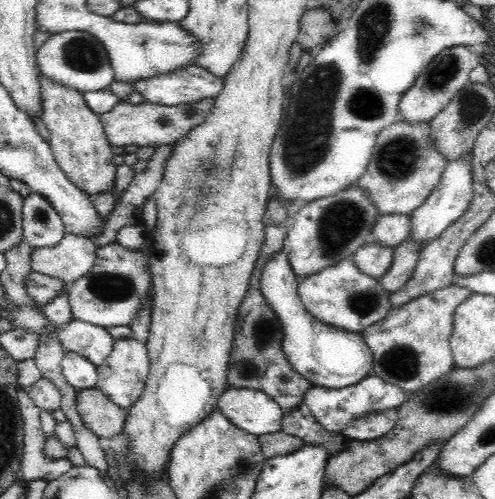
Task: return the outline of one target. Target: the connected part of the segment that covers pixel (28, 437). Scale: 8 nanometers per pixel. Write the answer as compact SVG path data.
M25 388L18 389L17 398L25 432L20 466L21 479L28 482L36 479L45 479L48 482L58 479L76 465L73 465L67 457L53 458L44 454L47 437L42 432L40 409L35 406Z

